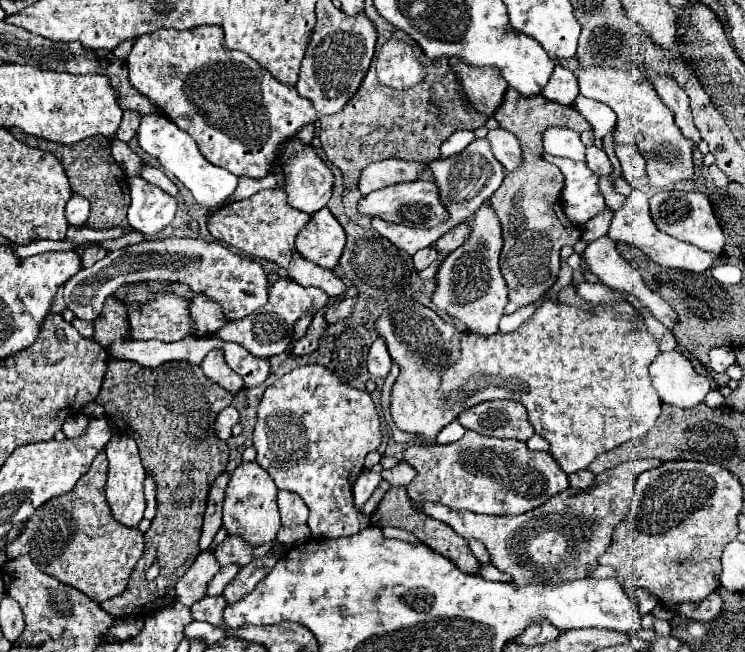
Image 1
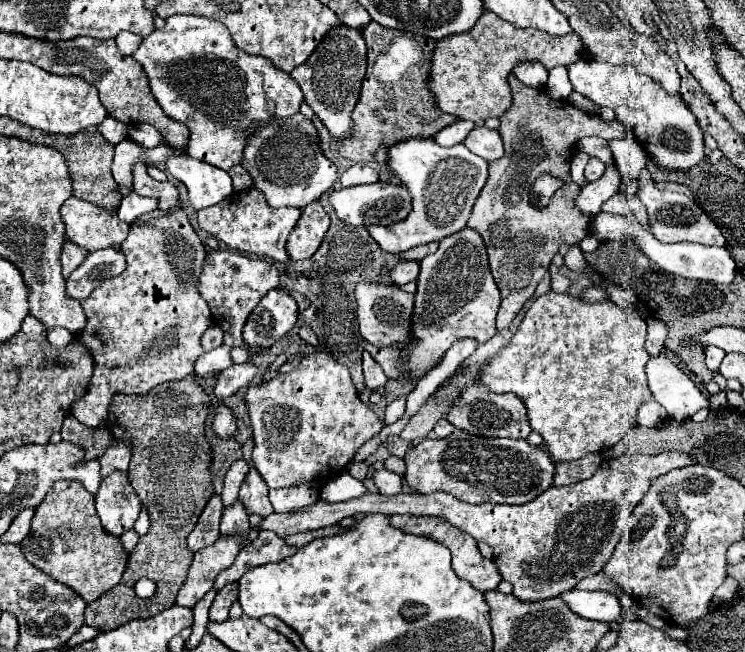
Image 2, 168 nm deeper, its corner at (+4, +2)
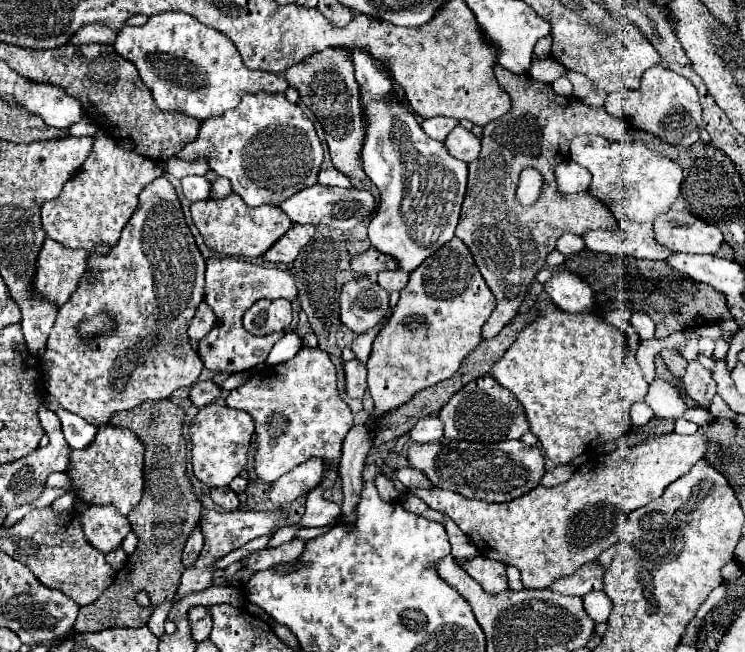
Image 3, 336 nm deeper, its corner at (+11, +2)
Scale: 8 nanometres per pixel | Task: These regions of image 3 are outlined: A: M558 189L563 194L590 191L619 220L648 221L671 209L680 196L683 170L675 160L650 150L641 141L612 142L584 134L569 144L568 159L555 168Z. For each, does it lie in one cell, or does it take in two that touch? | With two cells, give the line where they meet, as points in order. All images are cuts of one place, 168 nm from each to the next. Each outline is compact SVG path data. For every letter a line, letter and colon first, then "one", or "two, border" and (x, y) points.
A: two, border (568, 158), (579, 163), (589, 172), (591, 176), (588, 186), (589, 190)

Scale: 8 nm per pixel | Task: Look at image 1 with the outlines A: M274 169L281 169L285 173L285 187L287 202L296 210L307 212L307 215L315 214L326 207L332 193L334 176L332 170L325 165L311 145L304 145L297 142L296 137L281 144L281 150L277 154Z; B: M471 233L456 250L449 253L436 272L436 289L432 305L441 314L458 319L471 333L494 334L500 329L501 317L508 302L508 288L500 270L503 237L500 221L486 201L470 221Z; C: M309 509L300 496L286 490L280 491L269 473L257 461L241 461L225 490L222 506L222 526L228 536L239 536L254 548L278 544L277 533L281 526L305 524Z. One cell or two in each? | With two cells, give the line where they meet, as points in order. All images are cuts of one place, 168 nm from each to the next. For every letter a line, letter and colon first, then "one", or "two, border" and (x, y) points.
A: one
B: one
C: two, border (279, 490), (276, 494), (276, 504), (281, 525)

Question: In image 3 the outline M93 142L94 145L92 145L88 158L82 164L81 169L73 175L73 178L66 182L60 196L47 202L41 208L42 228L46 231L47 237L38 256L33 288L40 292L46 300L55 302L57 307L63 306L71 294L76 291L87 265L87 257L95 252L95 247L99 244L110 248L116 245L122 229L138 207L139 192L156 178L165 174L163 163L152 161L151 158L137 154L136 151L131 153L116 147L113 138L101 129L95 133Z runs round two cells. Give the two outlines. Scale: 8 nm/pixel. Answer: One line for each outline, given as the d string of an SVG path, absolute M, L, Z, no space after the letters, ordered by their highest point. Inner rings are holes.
M101 129L95 133L93 142L94 145L92 145L88 158L82 164L81 169L73 175L73 178L66 182L60 196L47 202L41 208L42 228L46 231L48 238L60 242L67 248L87 250L90 254L95 252L95 247L99 244L110 248L116 245L122 229L138 207L139 192L156 178L165 174L163 163L152 161L151 158L137 154L136 151L131 153L116 147L113 138Z
M46 237L38 256L33 288L57 307L76 291L87 265L87 250L67 248Z

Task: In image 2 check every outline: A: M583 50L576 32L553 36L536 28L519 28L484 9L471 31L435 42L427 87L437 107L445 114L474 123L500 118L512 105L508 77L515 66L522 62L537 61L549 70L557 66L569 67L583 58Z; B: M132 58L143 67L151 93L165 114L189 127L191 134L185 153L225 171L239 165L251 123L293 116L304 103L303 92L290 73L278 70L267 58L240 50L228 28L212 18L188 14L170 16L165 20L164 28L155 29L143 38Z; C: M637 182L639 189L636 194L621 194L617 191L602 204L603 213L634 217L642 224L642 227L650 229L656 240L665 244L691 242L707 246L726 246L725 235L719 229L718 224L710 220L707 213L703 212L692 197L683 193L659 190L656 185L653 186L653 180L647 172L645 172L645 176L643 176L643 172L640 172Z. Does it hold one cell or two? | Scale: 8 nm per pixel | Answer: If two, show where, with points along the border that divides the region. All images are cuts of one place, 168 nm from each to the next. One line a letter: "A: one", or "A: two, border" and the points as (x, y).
A: one
B: one
C: two, border (636, 194), (646, 210), (648, 227)

